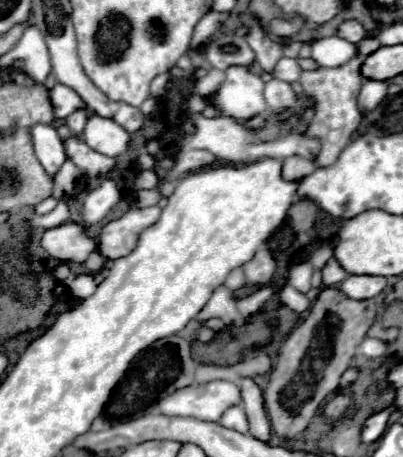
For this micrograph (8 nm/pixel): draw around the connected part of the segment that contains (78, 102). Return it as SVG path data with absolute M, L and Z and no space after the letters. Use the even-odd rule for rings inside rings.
M56 84L52 90L48 90L48 98L50 98L56 118L66 118L68 114L72 114L72 110L86 106L84 100L72 88L68 88L64 84Z

